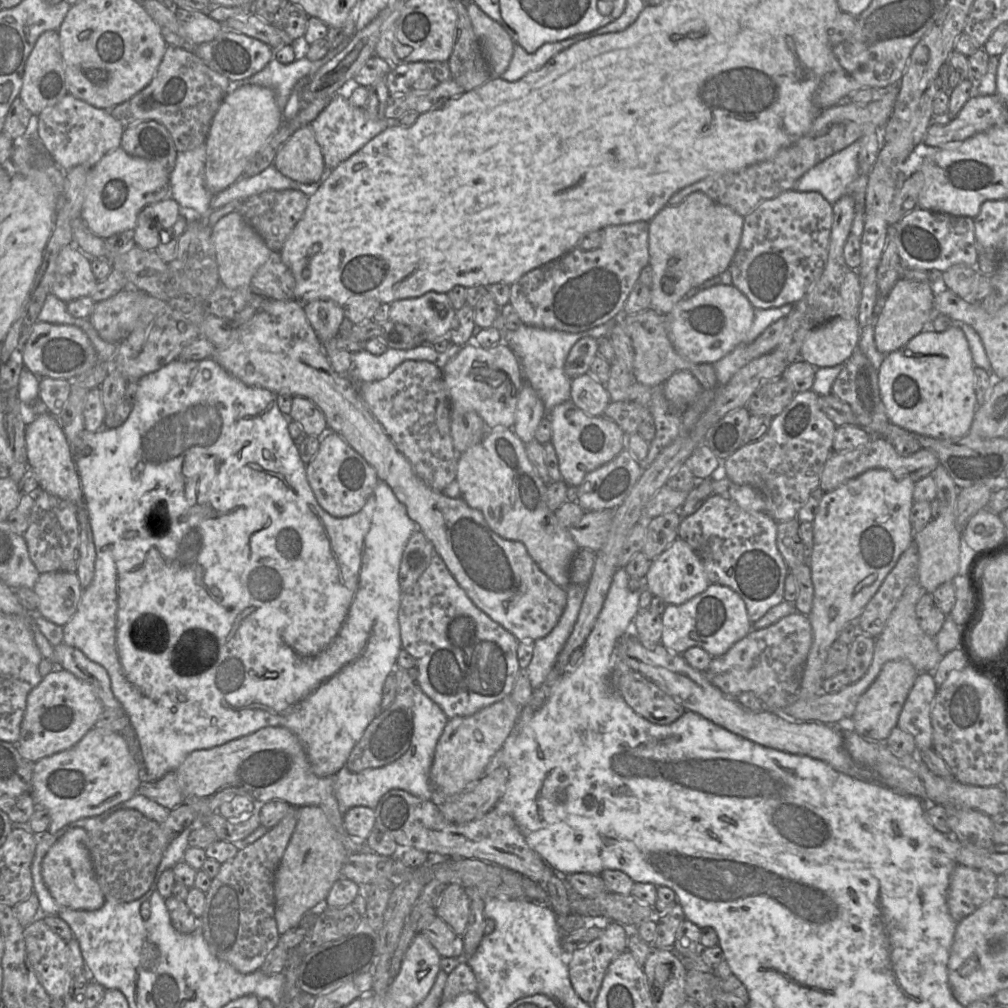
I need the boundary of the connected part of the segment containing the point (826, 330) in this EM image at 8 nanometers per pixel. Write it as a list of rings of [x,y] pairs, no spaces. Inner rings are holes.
[[[834,318],[808,334],[800,358],[815,367],[845,364],[857,349],[859,340],[860,326],[856,318]]]

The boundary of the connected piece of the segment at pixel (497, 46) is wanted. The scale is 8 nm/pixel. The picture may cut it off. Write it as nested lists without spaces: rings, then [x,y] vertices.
[[[467,2],[466,9],[492,75],[500,77],[511,62],[514,41],[498,22],[475,3]]]

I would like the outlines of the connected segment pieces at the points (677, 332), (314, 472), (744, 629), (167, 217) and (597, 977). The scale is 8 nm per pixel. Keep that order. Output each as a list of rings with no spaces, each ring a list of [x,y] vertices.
[[[719,284],[680,300],[670,311],[669,338],[676,351],[695,363],[714,363],[741,344],[754,320],[754,306],[733,284]]]
[[[338,434],[325,435],[315,457],[306,464],[306,479],[318,504],[332,517],[357,514],[367,503],[379,479],[374,468]]]
[[[710,583],[704,592],[681,605],[667,604],[661,618],[661,644],[667,650],[682,654],[697,646],[704,649],[712,658],[726,653],[753,628],[740,595],[728,586],[714,583]]]
[[[172,197],[145,206],[138,214],[137,224],[134,229],[134,242],[136,245],[147,250],[155,250],[162,241],[162,234],[170,236],[167,232],[178,220],[179,208],[180,205]]]
[[[610,921],[601,935],[586,947],[573,952],[568,964],[573,989],[586,1003],[593,1005],[610,964],[628,950],[625,928]]]

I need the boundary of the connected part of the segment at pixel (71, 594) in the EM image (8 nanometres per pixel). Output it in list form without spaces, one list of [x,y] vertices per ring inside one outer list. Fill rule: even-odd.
[[[76,572],[40,573],[32,588],[38,597],[37,614],[63,627],[77,611],[83,589]]]

